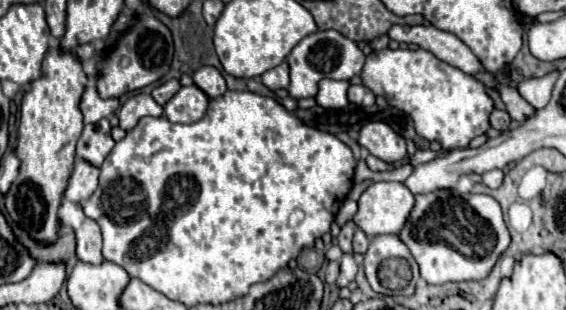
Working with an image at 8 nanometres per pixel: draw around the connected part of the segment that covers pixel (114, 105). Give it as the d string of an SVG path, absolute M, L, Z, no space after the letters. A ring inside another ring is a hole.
M90 77L80 99L80 111L84 115L84 123L96 123L104 117L110 117L112 113L116 113L118 107L120 107L118 99L102 99L98 95L96 81Z

